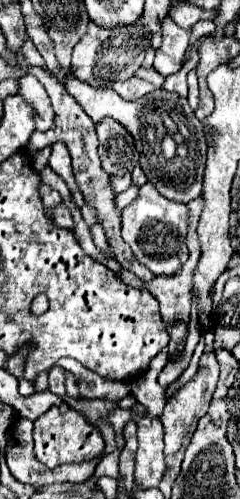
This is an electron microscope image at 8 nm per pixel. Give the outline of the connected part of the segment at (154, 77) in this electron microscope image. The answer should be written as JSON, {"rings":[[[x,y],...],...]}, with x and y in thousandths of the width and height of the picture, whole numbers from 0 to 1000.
{"rings":[[[583,134],[563,150],[588,158],[604,158],[646,172],[646,176],[675,176],[675,168],[683,168],[683,152],[658,146],[638,134],[633,136],[600,136]]]}

